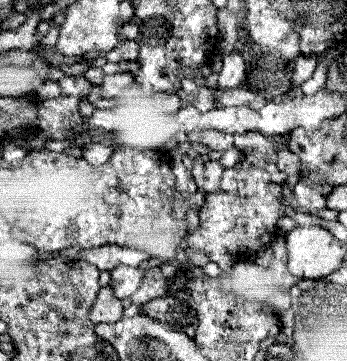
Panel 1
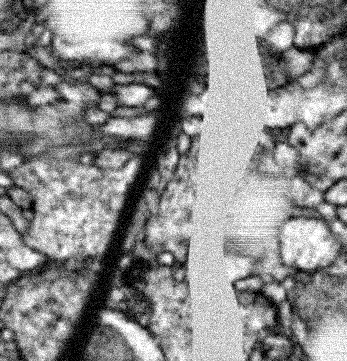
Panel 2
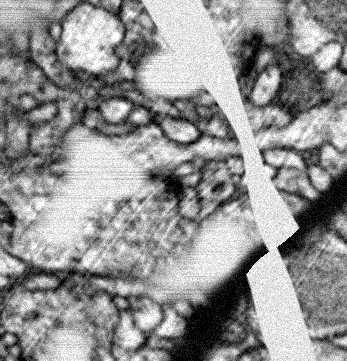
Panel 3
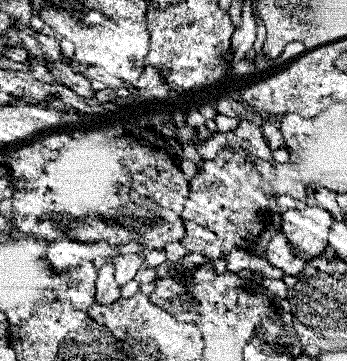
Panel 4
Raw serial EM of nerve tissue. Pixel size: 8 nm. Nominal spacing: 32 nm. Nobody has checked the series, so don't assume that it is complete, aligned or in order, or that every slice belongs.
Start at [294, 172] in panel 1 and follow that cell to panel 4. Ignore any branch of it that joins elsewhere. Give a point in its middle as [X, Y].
[273, 135]

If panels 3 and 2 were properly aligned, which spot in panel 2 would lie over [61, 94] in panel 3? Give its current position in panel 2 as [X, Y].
[64, 81]

